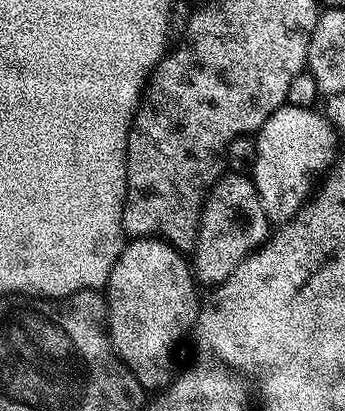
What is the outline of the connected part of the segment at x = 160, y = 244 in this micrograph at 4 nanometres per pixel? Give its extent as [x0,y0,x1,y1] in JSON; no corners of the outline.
[106,237,202,389]

